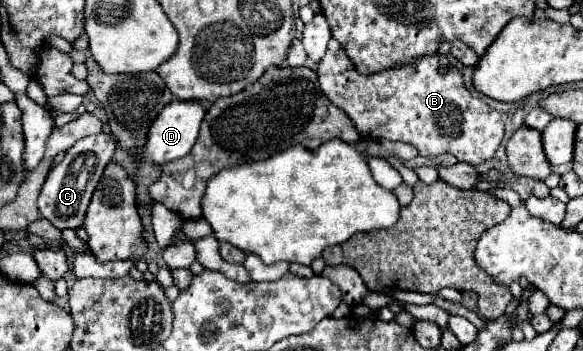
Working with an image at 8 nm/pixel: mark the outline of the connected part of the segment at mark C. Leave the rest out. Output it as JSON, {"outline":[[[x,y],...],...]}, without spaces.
{"outline":[[[110,133],[90,135],[90,137],[84,137],[78,143],[74,143],[66,151],[64,159],[46,177],[46,183],[44,183],[42,193],[38,197],[40,215],[46,217],[56,229],[82,227],[84,213],[88,209],[92,193],[94,193],[106,165],[114,159],[114,151],[116,151],[116,139]]]}

